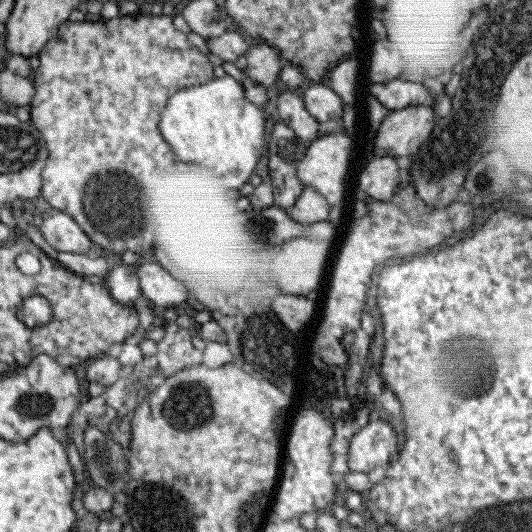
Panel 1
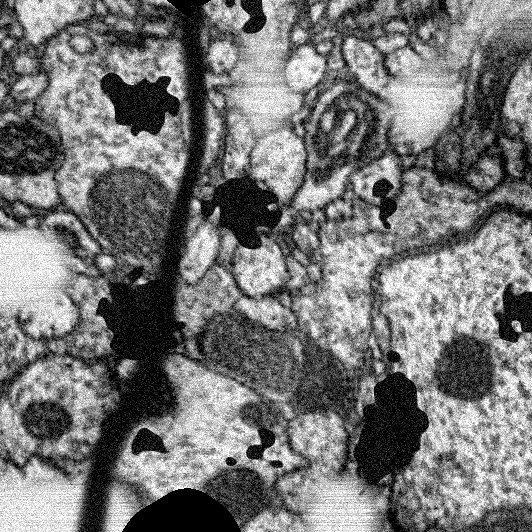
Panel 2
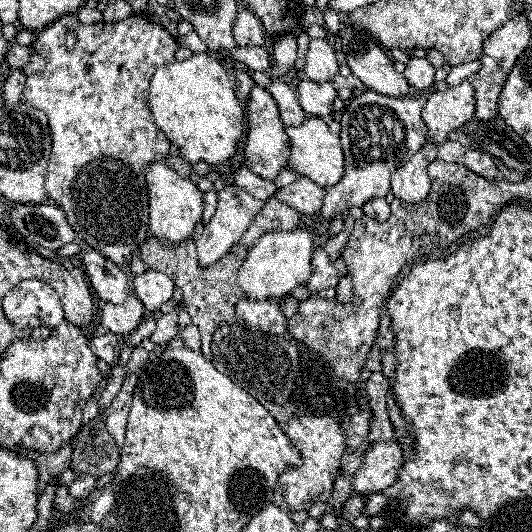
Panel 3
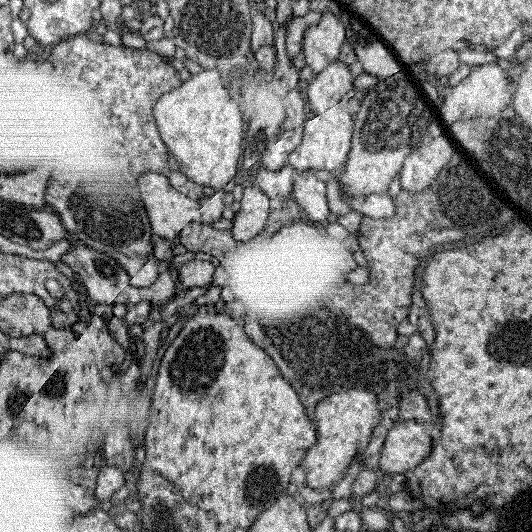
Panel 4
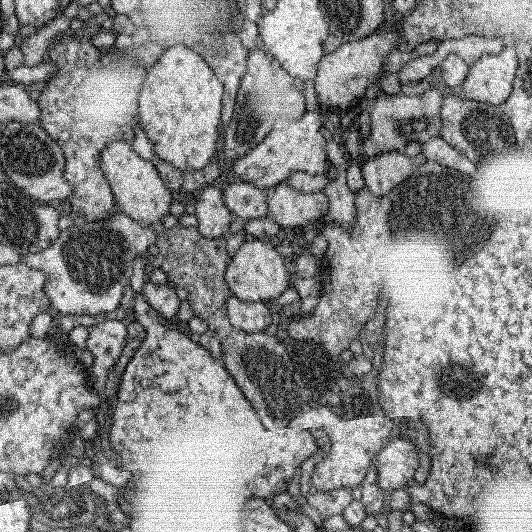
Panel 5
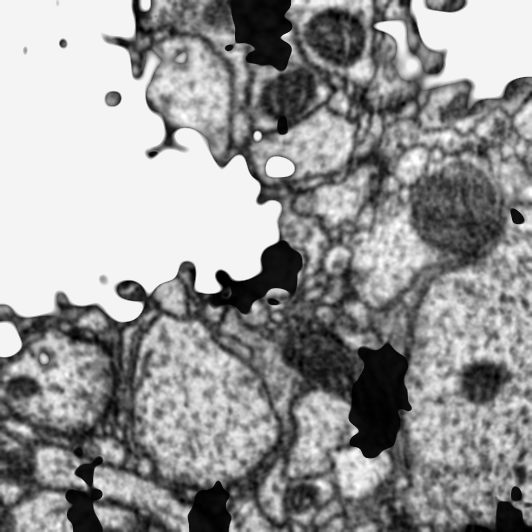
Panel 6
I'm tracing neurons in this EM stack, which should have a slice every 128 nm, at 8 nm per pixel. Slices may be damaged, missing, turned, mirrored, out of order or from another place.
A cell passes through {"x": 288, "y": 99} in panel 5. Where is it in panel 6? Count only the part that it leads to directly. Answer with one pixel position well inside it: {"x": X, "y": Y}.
{"x": 340, "y": 103}

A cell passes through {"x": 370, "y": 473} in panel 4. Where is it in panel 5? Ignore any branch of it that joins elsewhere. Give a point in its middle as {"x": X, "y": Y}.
{"x": 356, "y": 512}

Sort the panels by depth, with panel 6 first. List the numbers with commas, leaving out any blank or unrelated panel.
6, 5, 4, 3, 2, 1

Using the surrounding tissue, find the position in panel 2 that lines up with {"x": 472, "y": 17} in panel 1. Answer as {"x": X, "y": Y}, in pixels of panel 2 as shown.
{"x": 476, "y": 15}

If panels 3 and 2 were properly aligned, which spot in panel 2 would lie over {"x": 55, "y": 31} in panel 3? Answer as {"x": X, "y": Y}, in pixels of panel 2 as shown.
{"x": 71, "y": 43}

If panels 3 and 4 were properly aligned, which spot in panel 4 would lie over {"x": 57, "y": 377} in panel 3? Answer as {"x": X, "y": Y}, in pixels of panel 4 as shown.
{"x": 77, "y": 362}

